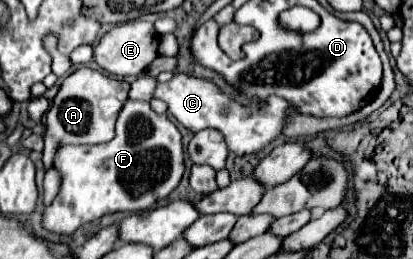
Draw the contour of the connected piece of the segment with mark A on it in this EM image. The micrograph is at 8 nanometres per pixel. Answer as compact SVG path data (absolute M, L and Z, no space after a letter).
M79 68L69 74L61 86L57 96L53 98L53 106L47 112L47 130L43 134L45 148L43 148L43 164L45 170L53 166L53 156L59 144L101 144L109 142L115 136L115 120L123 104L127 102L129 84L125 80L117 80L105 76L91 68Z

